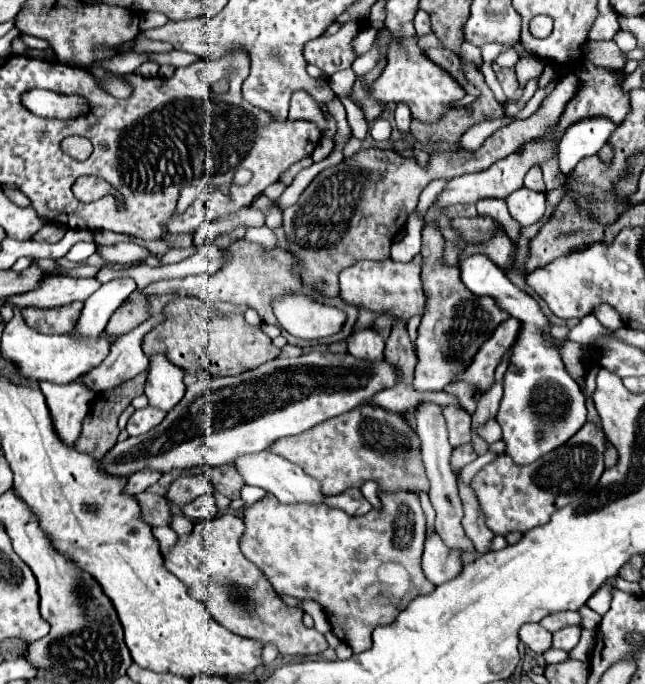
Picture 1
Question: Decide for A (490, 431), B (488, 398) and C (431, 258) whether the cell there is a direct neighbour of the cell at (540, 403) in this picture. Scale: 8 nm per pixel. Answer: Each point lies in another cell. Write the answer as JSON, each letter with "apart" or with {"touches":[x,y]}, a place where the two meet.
{"A":{"touches":[499,427]},"B":{"touches":[500,399]},"C":{"touches":[480,295]}}

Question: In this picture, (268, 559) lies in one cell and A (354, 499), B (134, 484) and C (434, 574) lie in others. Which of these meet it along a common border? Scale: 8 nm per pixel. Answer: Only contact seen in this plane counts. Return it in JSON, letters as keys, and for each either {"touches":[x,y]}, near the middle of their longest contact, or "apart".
{"A":{"touches":[348,513]},"B":"apart","C":{"touches":[421,564]}}

